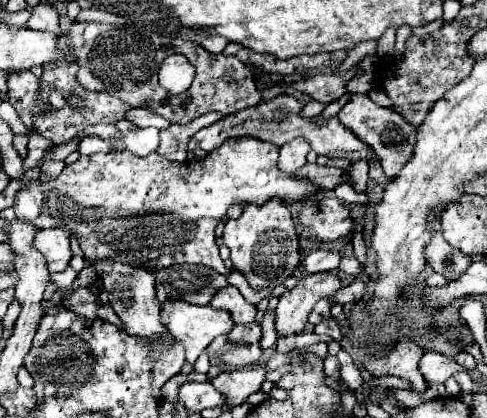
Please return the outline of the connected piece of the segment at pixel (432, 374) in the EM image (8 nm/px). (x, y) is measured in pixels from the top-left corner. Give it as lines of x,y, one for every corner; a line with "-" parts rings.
427,351
419,361
419,371
423,373
423,377
427,381
445,383
453,373
465,371
465,369
457,361
453,361
451,357
443,355
439,351

